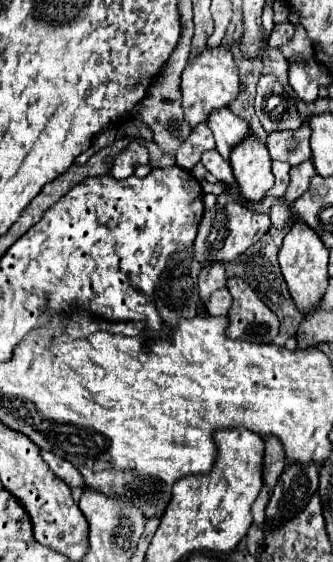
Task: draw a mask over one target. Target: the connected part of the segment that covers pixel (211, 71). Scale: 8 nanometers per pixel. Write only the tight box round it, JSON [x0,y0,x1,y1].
[181,47,239,127]

